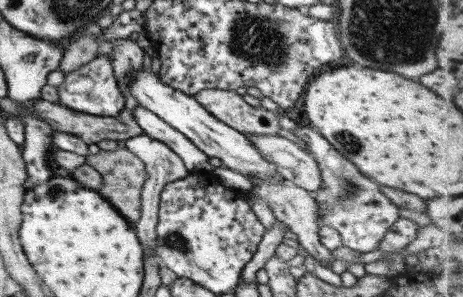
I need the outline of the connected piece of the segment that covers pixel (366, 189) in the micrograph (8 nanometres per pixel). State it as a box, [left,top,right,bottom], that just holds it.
[291,125,399,253]

